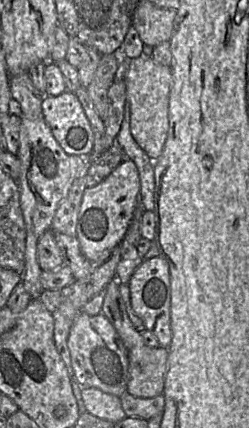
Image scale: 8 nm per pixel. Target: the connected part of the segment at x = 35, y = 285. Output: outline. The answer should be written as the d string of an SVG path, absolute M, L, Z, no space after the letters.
M22 116L20 147L16 156L20 160L20 175L16 179L20 192L20 207L26 226L25 268L22 283L32 299L40 298L42 269L37 258L37 244L41 235L51 230L52 221L59 204L67 195L73 182L85 175L91 156L67 154L54 138L43 118L28 119Z

